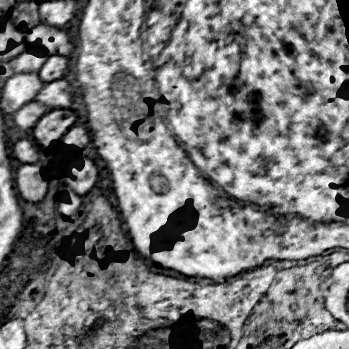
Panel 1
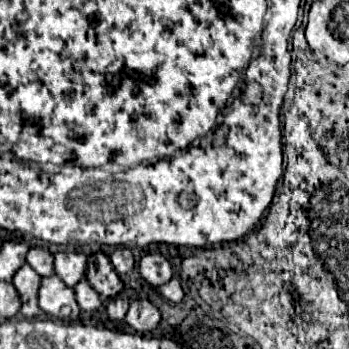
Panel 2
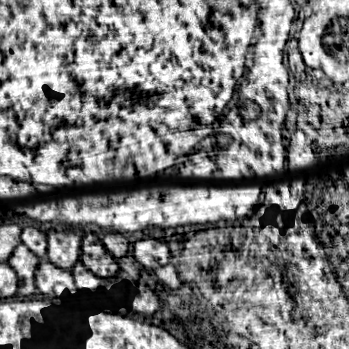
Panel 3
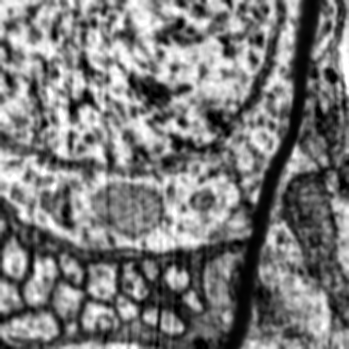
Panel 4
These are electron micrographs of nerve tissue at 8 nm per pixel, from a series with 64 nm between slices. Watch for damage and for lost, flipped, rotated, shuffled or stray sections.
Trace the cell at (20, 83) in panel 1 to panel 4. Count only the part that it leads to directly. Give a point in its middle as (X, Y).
(92, 312)

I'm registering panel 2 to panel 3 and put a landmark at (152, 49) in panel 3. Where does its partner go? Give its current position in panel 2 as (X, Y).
(151, 27)

